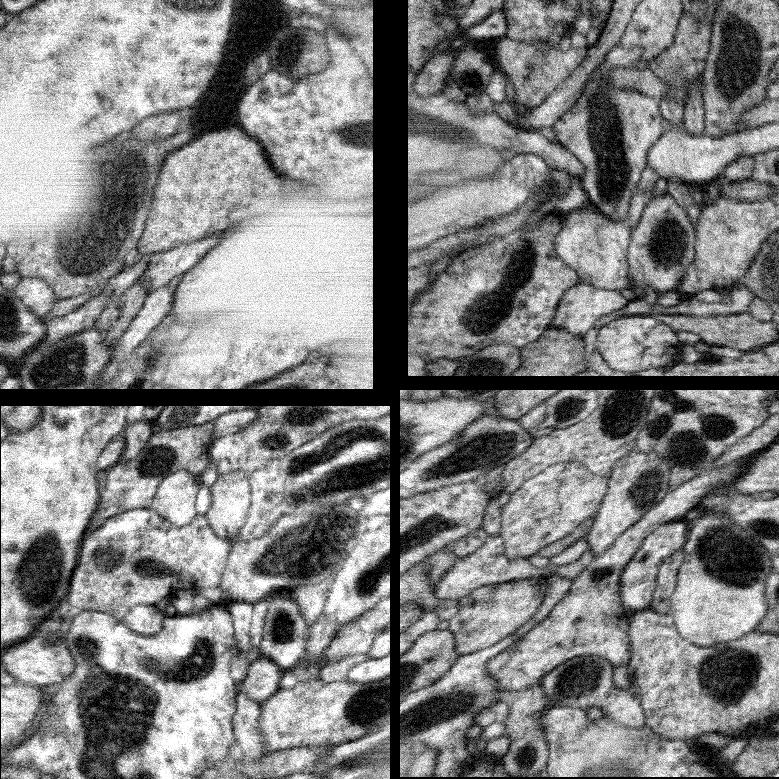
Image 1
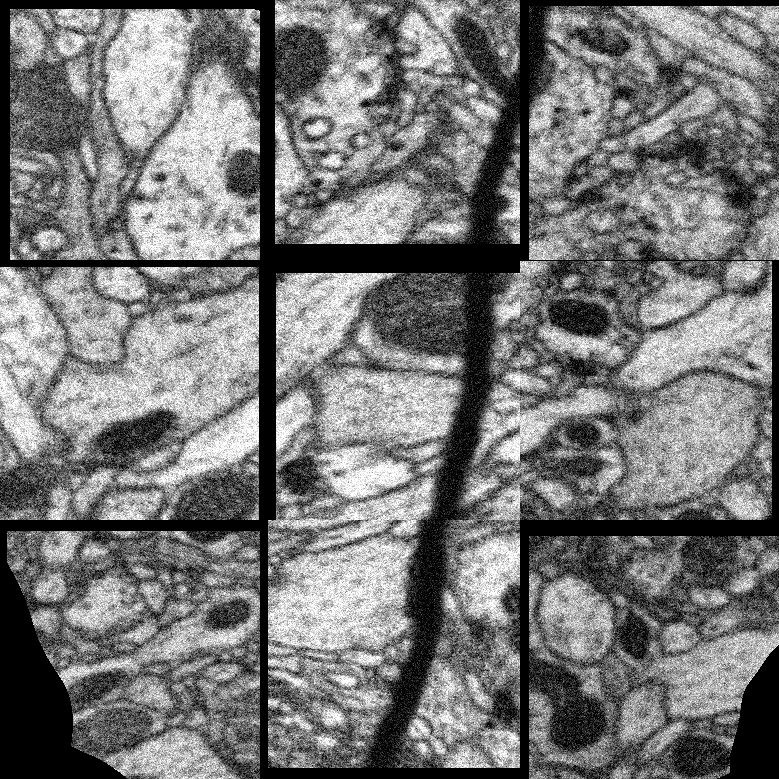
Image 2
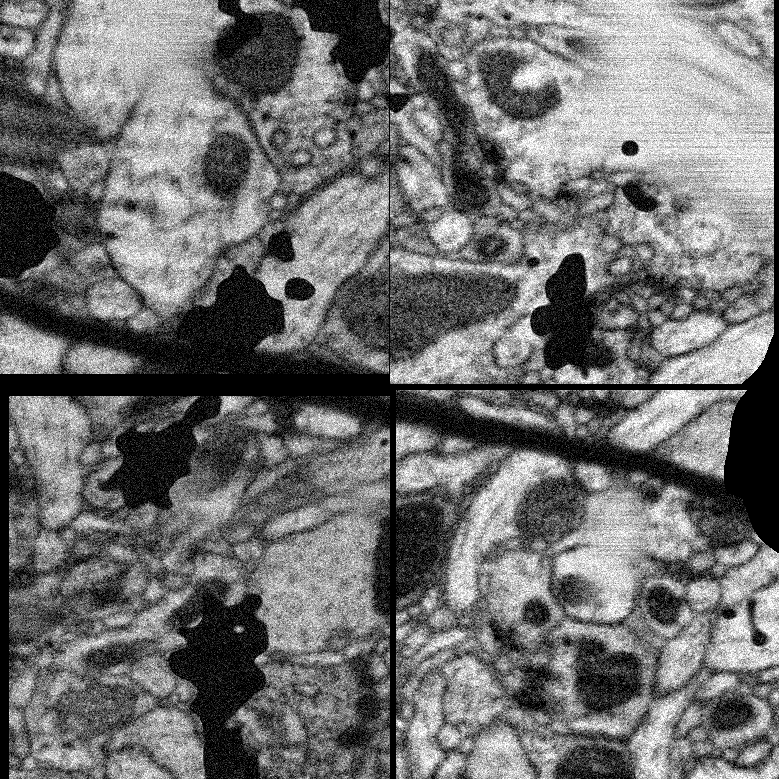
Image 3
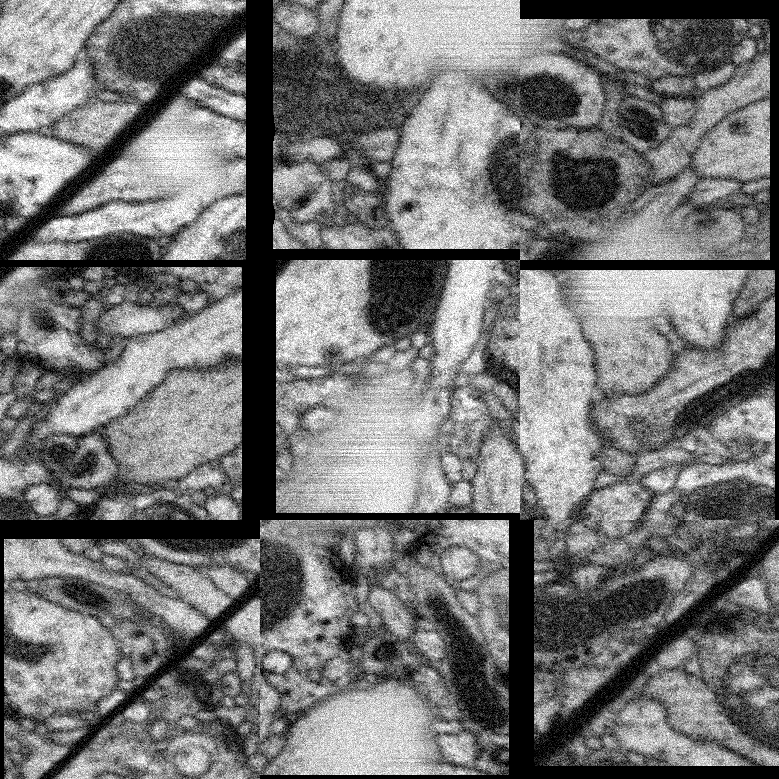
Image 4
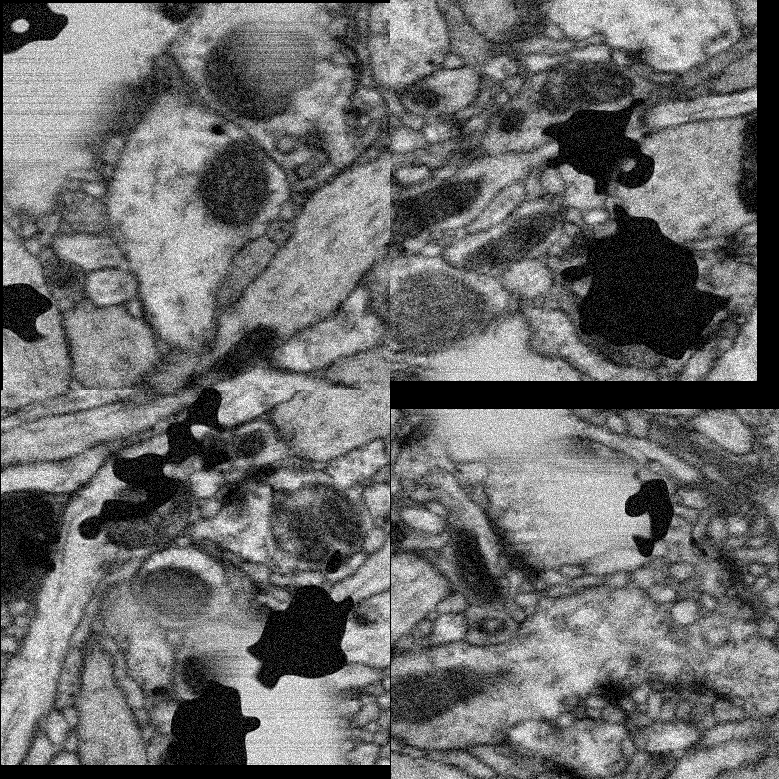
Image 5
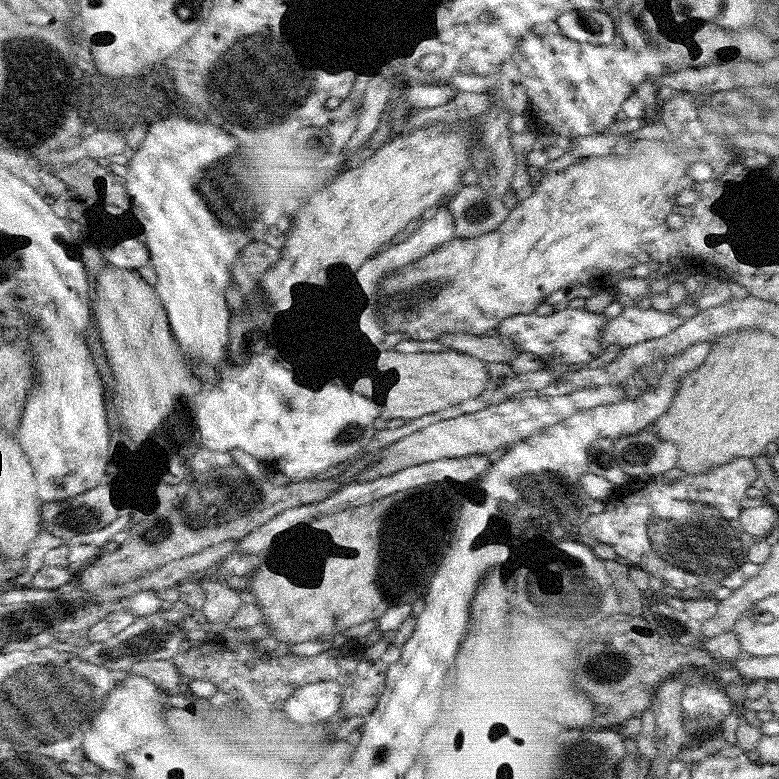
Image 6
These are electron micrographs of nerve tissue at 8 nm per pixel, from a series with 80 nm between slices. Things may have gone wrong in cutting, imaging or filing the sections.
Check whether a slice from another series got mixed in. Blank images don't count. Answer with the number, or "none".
1

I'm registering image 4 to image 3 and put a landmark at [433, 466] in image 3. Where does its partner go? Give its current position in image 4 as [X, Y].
[130, 216]

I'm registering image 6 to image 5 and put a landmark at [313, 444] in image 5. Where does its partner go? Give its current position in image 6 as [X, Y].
[686, 465]

